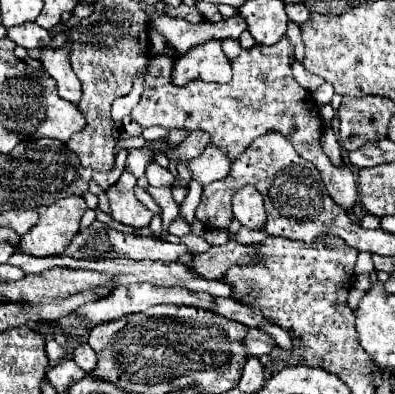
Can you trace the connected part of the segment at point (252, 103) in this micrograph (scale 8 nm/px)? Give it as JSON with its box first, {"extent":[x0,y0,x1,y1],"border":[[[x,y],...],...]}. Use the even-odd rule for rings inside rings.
{"extent":[131,38,359,210],"border":[[[283,38],[273,46],[255,44],[253,48],[243,49],[241,56],[231,60],[234,63],[234,76],[229,84],[195,80],[183,88],[171,84],[171,68],[175,66],[177,56],[173,52],[153,56],[147,66],[141,102],[133,108],[131,118],[143,128],[161,126],[169,132],[185,130],[187,134],[197,130],[207,132],[211,136],[211,144],[215,144],[231,160],[237,160],[259,136],[281,132],[299,152],[299,156],[315,164],[335,204],[343,210],[351,210],[359,194],[357,176],[347,164],[335,166],[323,152],[319,142],[319,128],[323,128],[323,120],[321,116],[317,116],[319,108],[311,94],[303,90],[291,74],[293,52],[295,48],[289,38]]]}

